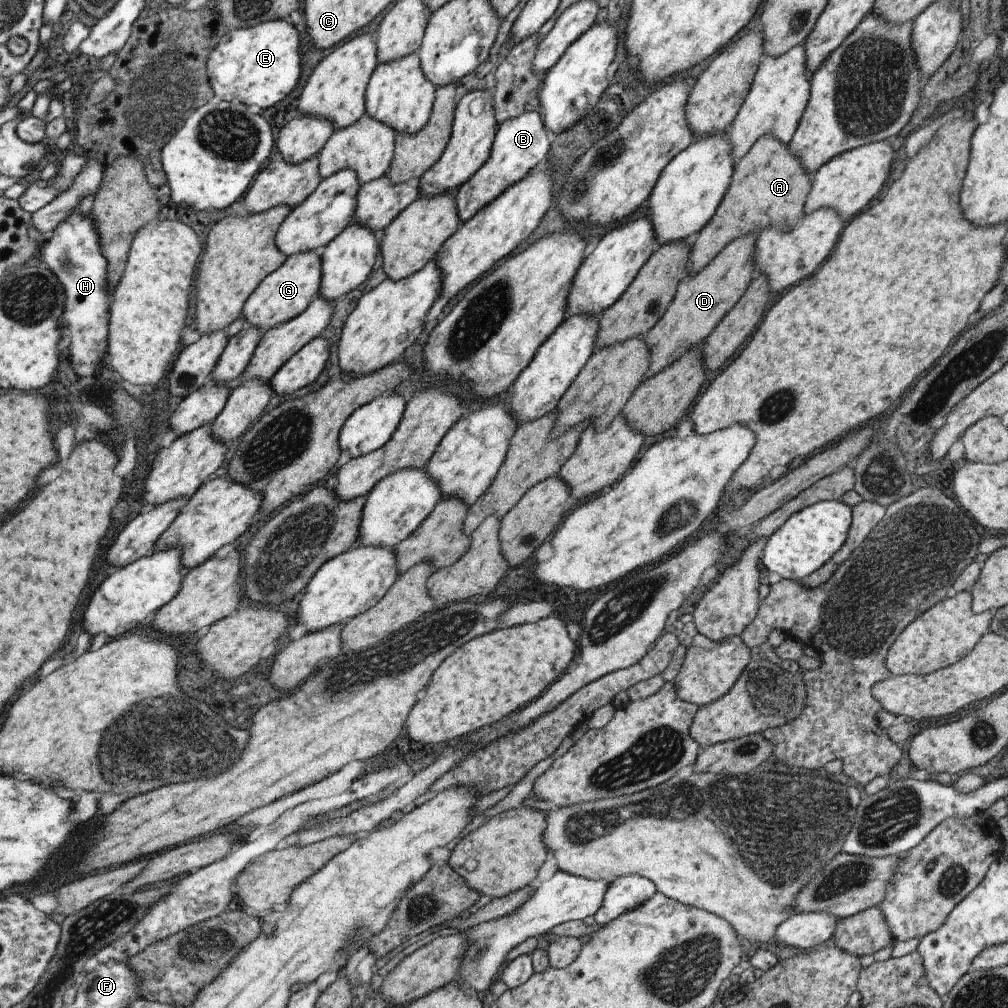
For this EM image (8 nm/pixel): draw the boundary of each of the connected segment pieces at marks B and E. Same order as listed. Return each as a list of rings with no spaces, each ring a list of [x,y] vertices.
[[[538,109],[523,111],[519,116],[509,118],[498,125],[489,157],[482,166],[475,170],[475,174],[469,176],[454,193],[455,208],[457,208],[460,223],[472,218],[481,208],[490,204],[491,200],[495,200],[505,188],[519,182],[537,164],[546,161],[549,150],[548,131],[543,126],[543,116],[539,114]]]
[[[277,19],[251,27],[229,29],[213,48],[206,62],[207,78],[214,99],[271,107],[297,85],[300,75],[299,36],[295,28]]]

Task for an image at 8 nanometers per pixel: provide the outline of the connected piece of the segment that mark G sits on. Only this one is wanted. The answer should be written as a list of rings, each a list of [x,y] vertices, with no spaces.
[[[307,250],[287,257],[279,268],[257,284],[251,296],[247,296],[241,308],[241,318],[247,320],[251,326],[257,326],[263,332],[303,312],[311,299],[318,296],[322,267],[319,255],[318,250]]]

